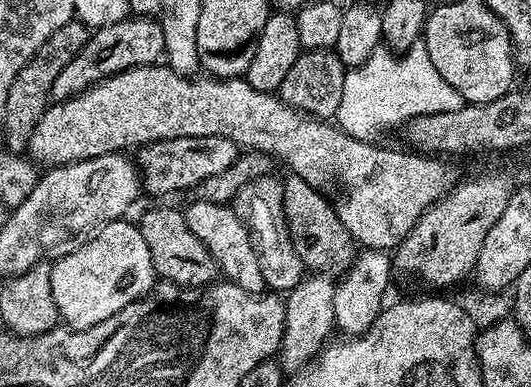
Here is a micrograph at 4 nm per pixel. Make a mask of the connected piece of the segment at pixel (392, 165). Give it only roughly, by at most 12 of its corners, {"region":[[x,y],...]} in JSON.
{"region":[[136,66],[49,104],[50,168],[173,137],[286,162],[358,247],[396,248],[459,174],[244,77]]}

